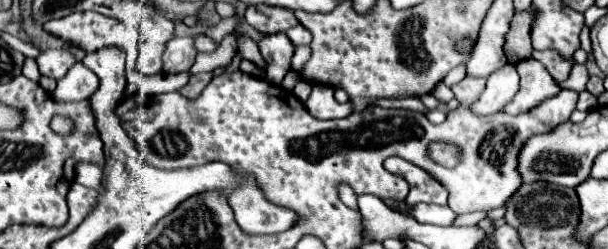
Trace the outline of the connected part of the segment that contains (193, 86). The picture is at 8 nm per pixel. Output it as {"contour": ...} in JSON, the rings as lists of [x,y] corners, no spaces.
{"contour":[[[198,73],[194,75],[186,87],[180,89],[180,93],[186,97],[186,99],[198,99],[198,95],[204,91],[204,87],[212,81],[212,73]]]}

